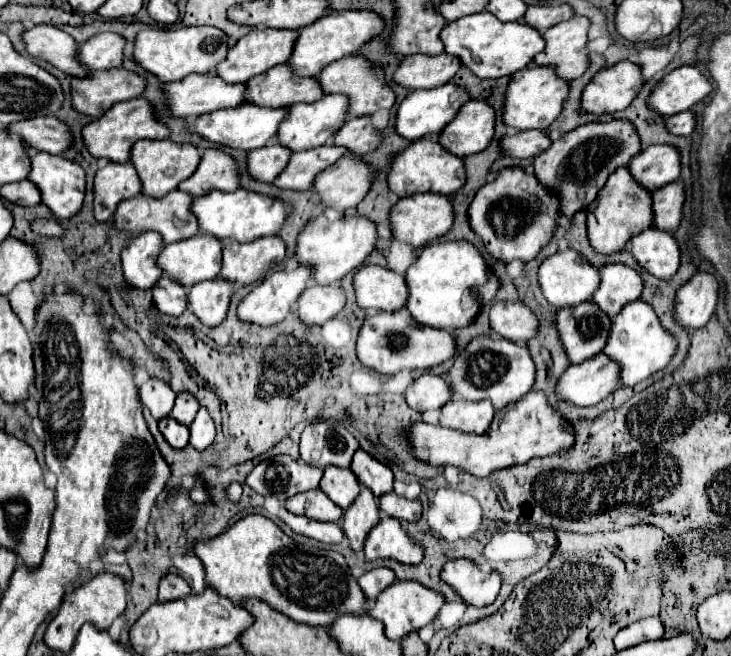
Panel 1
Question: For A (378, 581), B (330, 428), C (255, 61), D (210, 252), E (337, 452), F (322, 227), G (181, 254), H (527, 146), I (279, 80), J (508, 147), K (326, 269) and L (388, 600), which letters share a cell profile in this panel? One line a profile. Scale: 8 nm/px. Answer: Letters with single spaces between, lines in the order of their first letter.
A
B E
C
D G
F K
H J
I
L

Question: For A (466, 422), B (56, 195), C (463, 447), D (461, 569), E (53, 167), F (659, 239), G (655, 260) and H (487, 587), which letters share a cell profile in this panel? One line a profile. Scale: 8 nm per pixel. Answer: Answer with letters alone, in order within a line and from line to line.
A
B E
C
D H
F G

